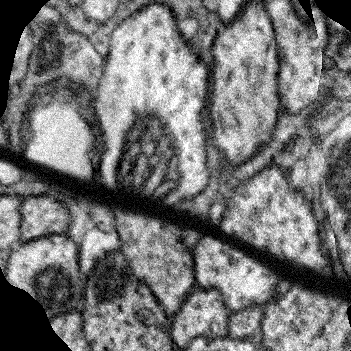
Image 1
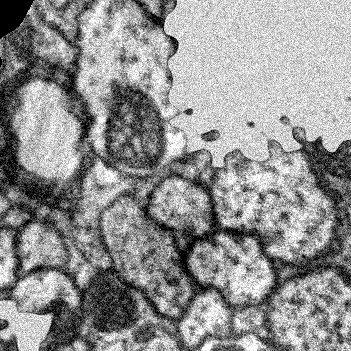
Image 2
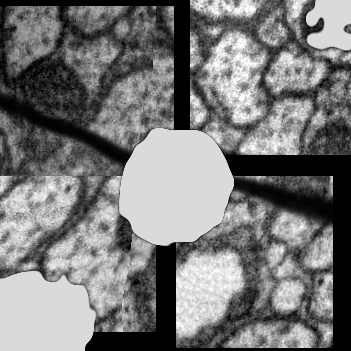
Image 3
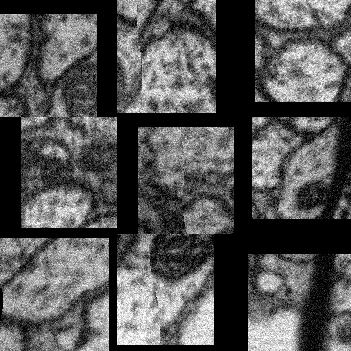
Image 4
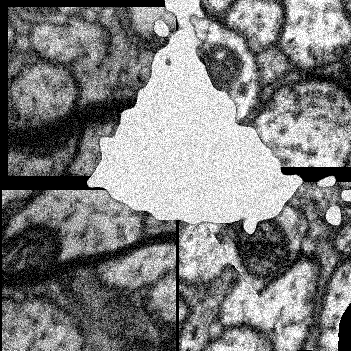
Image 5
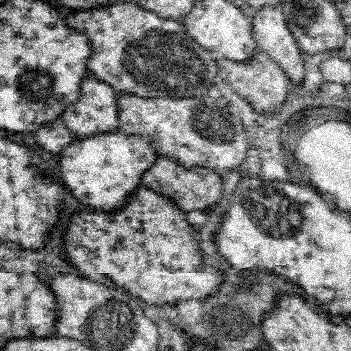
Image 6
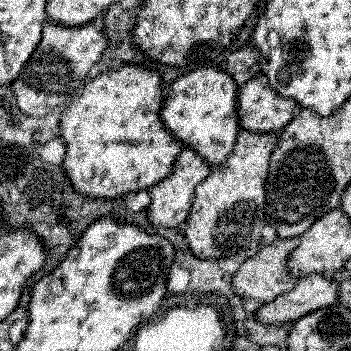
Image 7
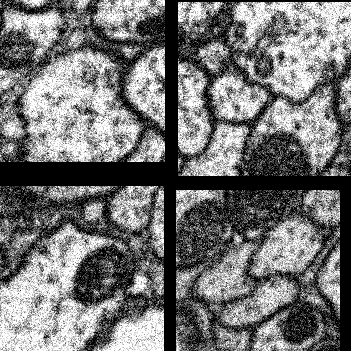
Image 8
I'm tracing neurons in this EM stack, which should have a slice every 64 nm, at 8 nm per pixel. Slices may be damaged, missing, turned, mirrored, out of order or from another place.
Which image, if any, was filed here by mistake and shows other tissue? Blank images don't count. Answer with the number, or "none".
none

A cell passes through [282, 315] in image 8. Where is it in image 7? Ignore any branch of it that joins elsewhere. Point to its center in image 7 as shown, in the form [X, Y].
[316, 339]

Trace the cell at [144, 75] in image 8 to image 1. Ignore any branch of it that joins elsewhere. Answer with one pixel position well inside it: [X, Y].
[239, 267]

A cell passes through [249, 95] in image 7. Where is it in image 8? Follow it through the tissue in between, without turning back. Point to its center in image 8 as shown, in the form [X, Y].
[232, 98]

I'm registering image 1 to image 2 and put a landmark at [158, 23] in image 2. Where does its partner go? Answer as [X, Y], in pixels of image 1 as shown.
[192, 37]

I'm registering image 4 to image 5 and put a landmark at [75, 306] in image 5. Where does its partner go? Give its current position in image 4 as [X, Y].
[152, 213]

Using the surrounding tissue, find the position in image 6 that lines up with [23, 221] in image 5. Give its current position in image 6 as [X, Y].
[297, 192]

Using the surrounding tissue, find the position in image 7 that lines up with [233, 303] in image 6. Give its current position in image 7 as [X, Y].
[60, 192]

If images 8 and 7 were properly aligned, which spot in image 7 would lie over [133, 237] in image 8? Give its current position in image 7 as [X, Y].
[163, 240]

